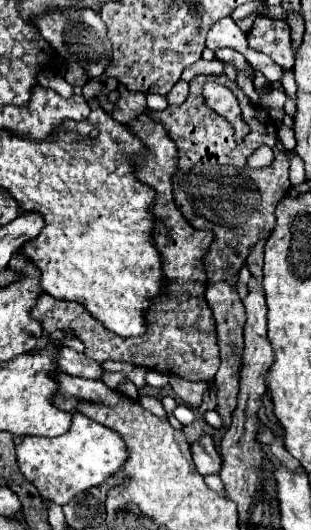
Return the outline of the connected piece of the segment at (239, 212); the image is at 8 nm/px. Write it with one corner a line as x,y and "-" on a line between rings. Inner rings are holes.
196,76
190,82
190,94
188,100
182,106
168,106
162,112
148,110
148,116
152,120
160,120
164,128
168,128
168,136
174,140
180,160
178,160
178,172
174,174
174,200
180,212
186,216
186,220
198,228
198,230
210,230
214,234
214,242
210,248
210,254
206,256
206,272
208,272
208,290
206,300
214,312
216,318
216,330
218,330
218,346
220,346
220,370
216,374
218,384
218,406
216,410
224,418
222,432
230,426
232,410
236,408
236,394
238,394
238,374
242,364
242,328
246,322
244,304
238,298
236,282
238,272
246,264
246,258
252,250
252,246
268,236
274,226
274,210
280,198
284,198
290,190
290,164
288,156
276,148
276,122
266,120
264,116
260,122
256,120
250,124
250,132
242,142
236,142
234,128
220,116
218,112
212,112
204,104
202,86
212,80
228,86
236,98
248,98
244,96
236,84
228,82
226,76
-
268,144
274,150
274,162
268,168
262,170
250,170
246,166
246,158
260,146

